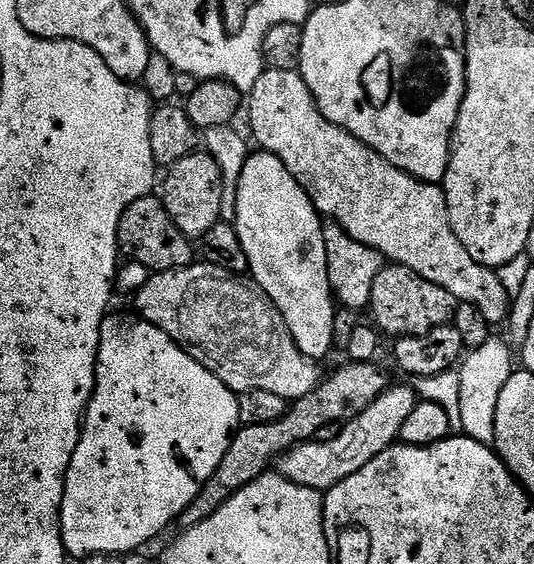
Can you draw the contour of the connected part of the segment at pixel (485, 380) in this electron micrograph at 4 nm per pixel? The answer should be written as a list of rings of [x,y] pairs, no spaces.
[[[493,336],[486,340],[486,344],[482,344],[482,348],[467,351],[458,371],[461,376],[459,411],[462,412],[463,437],[473,438],[482,444],[492,446],[496,440],[494,416],[498,416],[498,396],[502,388],[506,388],[506,380],[510,380],[514,372],[512,350],[499,336]]]

